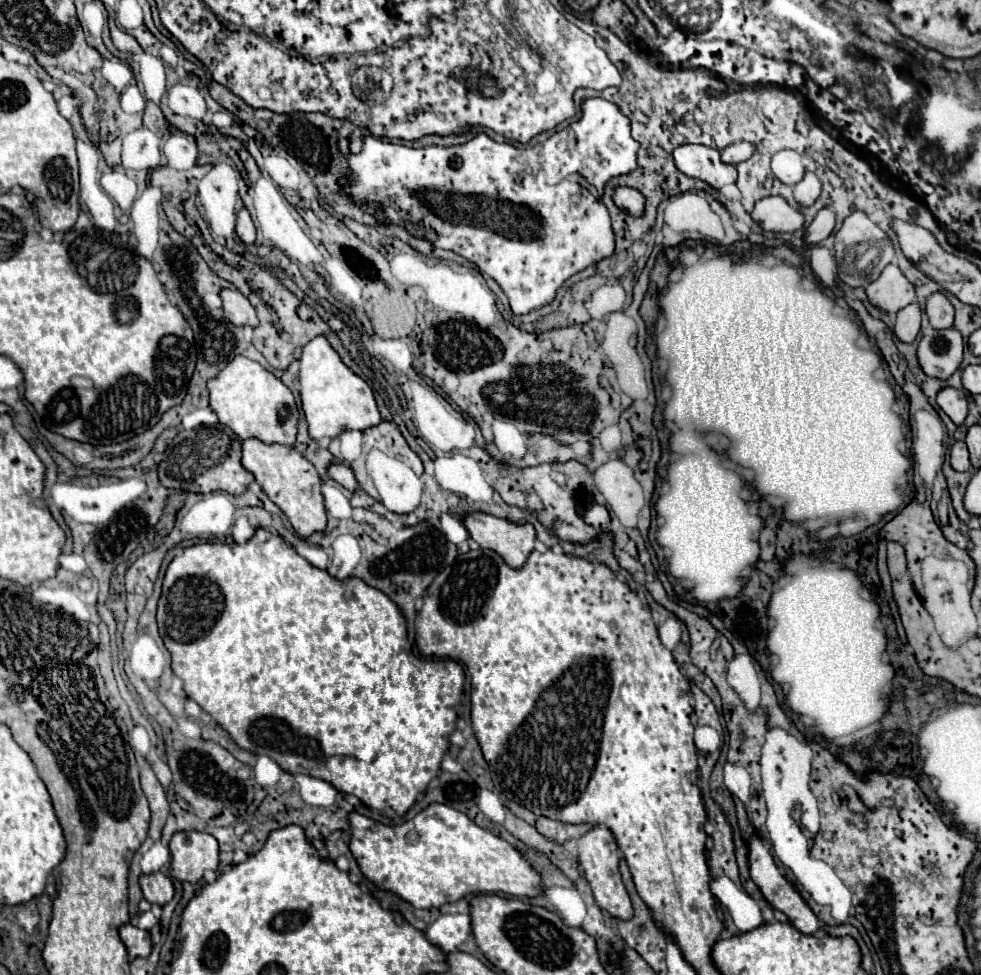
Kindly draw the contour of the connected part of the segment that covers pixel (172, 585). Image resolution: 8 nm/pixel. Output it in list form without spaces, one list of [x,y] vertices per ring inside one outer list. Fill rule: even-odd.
[[[257,528],[253,538],[245,544],[205,542],[189,546],[177,554],[165,572],[163,592],[157,606],[157,624],[165,648],[171,654],[171,670],[183,680],[187,698],[195,700],[239,748],[269,756],[285,772],[307,774],[325,780],[339,792],[357,796],[365,806],[379,810],[383,816],[393,820],[399,820],[413,806],[415,798],[425,792],[429,780],[437,776],[441,758],[449,748],[449,734],[455,730],[457,704],[465,682],[463,668],[455,660],[421,660],[413,656],[411,644],[407,640],[405,618],[397,604],[377,588],[367,586],[361,578],[335,580],[327,570],[319,570],[301,558],[291,546],[283,542],[279,534],[273,534],[267,528]]]

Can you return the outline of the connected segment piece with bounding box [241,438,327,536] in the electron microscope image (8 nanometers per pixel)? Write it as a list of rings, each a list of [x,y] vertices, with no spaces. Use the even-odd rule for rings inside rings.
[[[249,438],[243,442],[241,464],[255,476],[255,482],[263,488],[269,500],[273,500],[283,510],[299,536],[311,536],[313,532],[325,530],[327,516],[321,494],[321,478],[315,466],[303,454],[291,446],[265,444],[257,438]]]

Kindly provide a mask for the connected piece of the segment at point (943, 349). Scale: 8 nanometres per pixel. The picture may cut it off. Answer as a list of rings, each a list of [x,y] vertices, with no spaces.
[[[955,328],[923,336],[917,358],[927,376],[947,380],[963,362],[963,338]]]

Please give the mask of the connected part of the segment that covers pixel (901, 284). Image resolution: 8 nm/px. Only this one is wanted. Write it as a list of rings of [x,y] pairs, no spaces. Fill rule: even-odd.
[[[889,264],[885,272],[873,284],[869,284],[865,292],[869,302],[885,314],[897,314],[901,308],[915,302],[913,284],[895,264]]]

